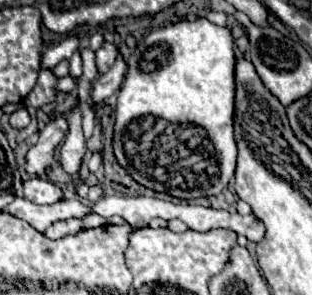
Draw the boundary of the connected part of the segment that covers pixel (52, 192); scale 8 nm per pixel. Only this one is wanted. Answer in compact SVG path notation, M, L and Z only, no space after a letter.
M39 177L27 179L23 183L23 195L29 201L39 203L39 205L53 205L65 197L63 191L55 183L47 181L47 179L39 179Z

